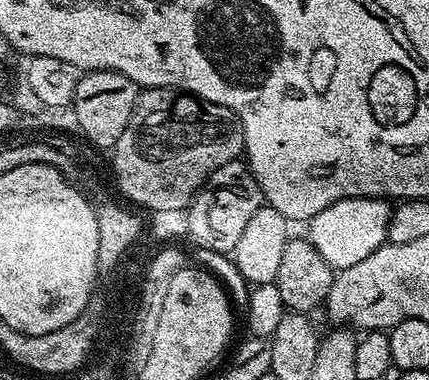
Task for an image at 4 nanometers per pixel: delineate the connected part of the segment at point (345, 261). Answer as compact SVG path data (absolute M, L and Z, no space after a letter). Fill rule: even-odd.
M342 198L332 202L308 221L306 237L330 264L334 271L341 271L364 261L370 253L387 242L391 202L378 198Z

